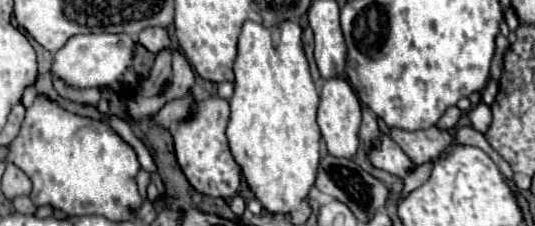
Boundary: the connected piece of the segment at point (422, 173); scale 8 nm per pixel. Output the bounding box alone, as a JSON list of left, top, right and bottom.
[402,162,432,198]

